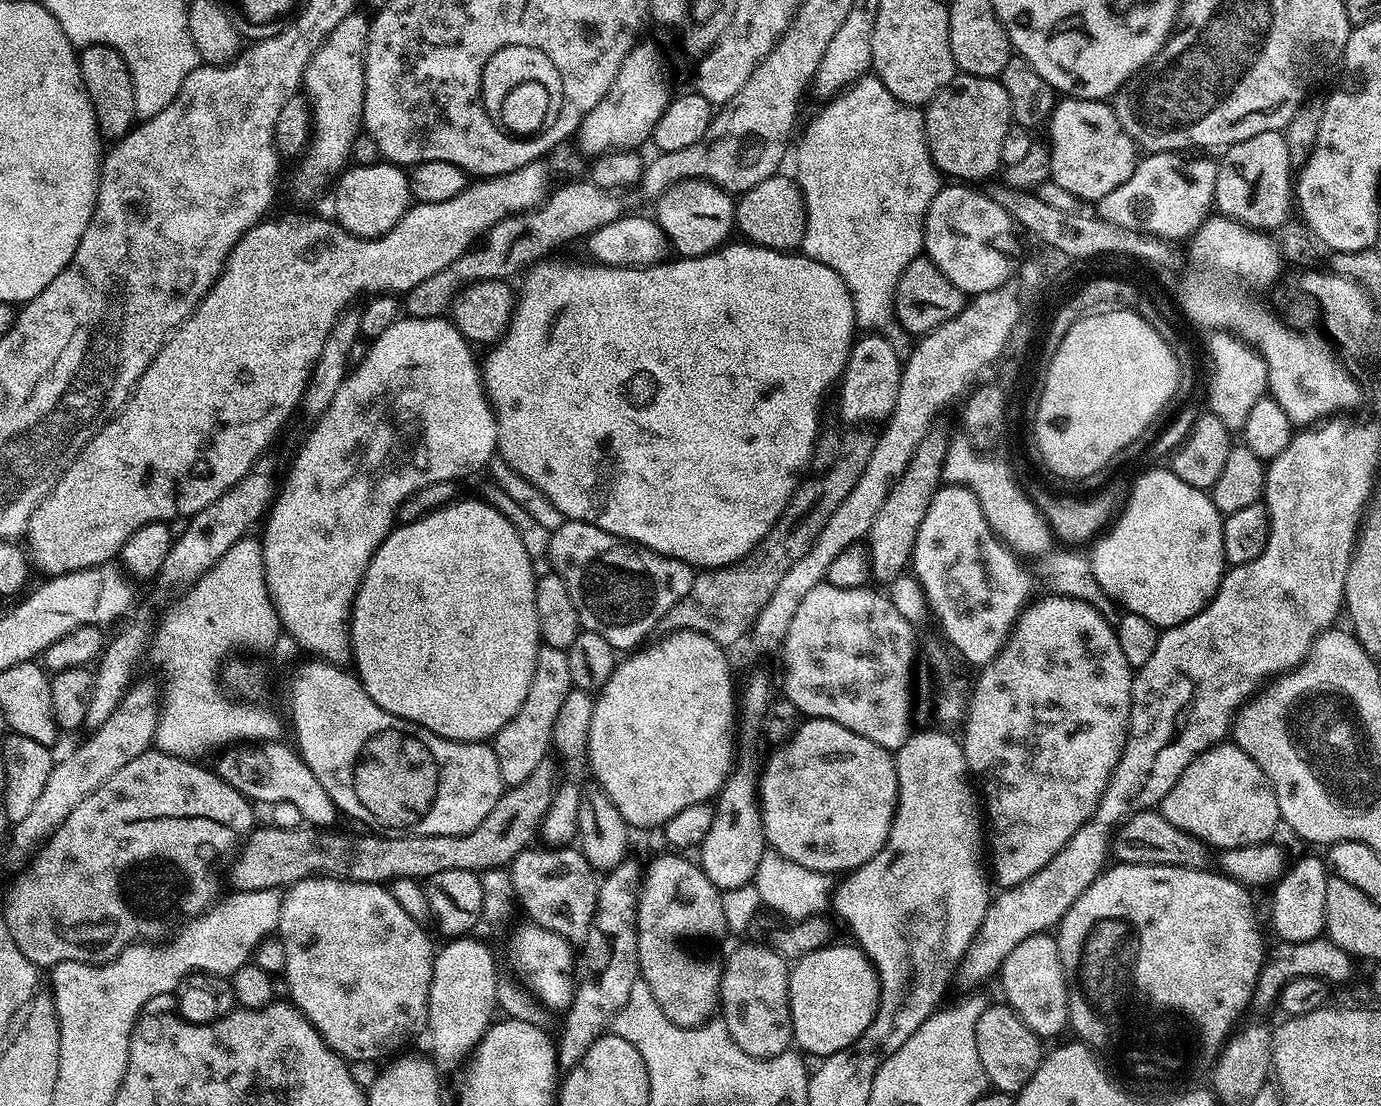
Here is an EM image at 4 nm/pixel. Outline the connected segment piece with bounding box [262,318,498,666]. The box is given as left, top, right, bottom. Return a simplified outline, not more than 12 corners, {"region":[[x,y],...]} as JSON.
{"region":[[448,318],[344,377],[263,525],[280,627],[352,659],[352,603],[418,490],[487,469]]}

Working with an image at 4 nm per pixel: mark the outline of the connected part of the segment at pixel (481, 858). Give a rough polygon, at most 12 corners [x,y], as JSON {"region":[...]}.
{"region":[[545,757],[465,836],[257,827],[237,892],[508,868],[558,787]]}

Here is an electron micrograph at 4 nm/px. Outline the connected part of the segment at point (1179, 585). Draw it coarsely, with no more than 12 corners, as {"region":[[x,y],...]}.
{"region":[[1167,467],[1091,545],[1098,586],[1173,628],[1216,597],[1222,514]]}

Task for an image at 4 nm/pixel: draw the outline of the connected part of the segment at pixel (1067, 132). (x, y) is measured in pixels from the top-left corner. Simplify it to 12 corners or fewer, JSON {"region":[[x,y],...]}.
{"region":[[1064,98],[1047,121],[1050,179],[1095,202],[1134,174],[1111,103]]}

